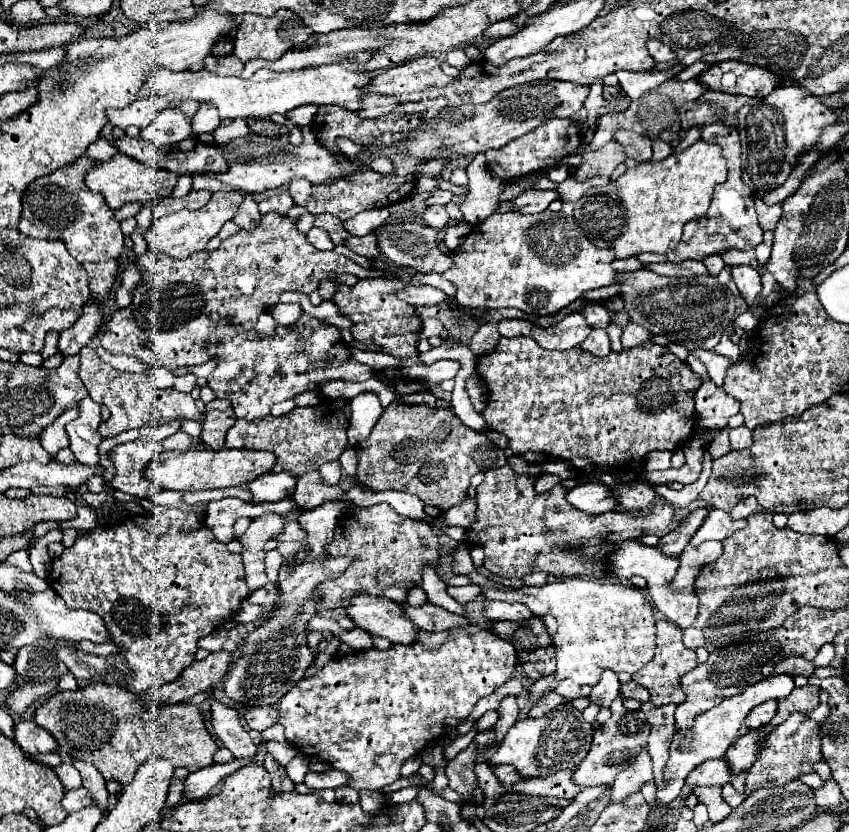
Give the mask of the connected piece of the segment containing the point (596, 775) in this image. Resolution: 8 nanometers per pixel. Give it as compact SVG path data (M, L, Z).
M618 696L612 706L610 706L612 718L602 724L600 728L594 730L594 738L592 738L592 746L590 752L586 754L586 758L578 764L578 768L574 770L574 782L578 786L612 786L614 778L634 762L638 748L642 748L648 742L648 734L650 734L650 724L646 722L642 712L630 712L622 706L622 696Z

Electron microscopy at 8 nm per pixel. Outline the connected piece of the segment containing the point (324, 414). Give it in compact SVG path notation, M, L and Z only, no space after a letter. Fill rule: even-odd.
M332 400L322 402L316 408L296 408L280 418L266 416L260 422L236 420L236 424L228 430L226 446L228 448L246 448L246 450L268 450L276 456L276 464L272 468L278 472L292 472L302 476L310 470L318 470L322 464L338 460L346 444L346 428L348 428L348 402Z

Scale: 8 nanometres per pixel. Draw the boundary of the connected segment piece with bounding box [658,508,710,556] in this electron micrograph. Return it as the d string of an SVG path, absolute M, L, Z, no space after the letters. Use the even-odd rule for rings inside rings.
M696 508L676 530L668 532L664 538L660 538L658 550L670 556L680 556L682 550L686 548L686 544L690 542L690 538L696 534L698 526L702 526L702 518L706 518L706 514L710 512L710 508Z

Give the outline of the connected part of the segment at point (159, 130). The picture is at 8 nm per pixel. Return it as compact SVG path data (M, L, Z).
M168 108L168 110L160 112L150 126L140 130L140 136L154 146L176 144L184 138L192 138L192 140L200 142L200 136L194 134L194 130L192 130L192 118L188 118L178 108Z

